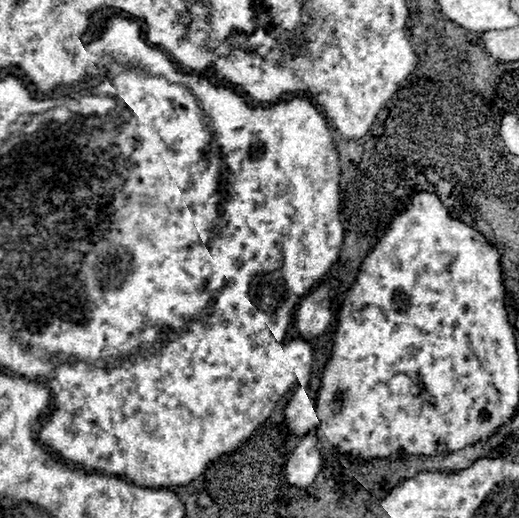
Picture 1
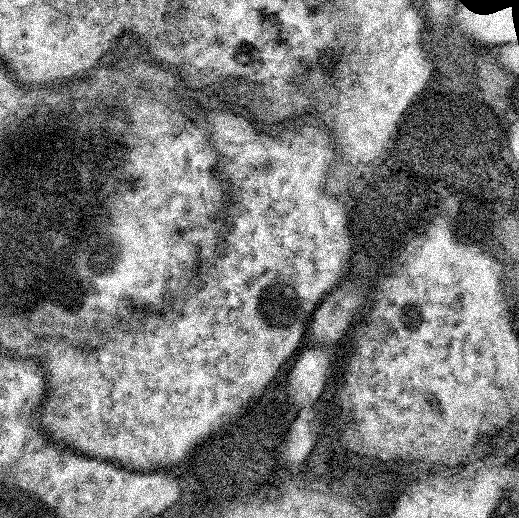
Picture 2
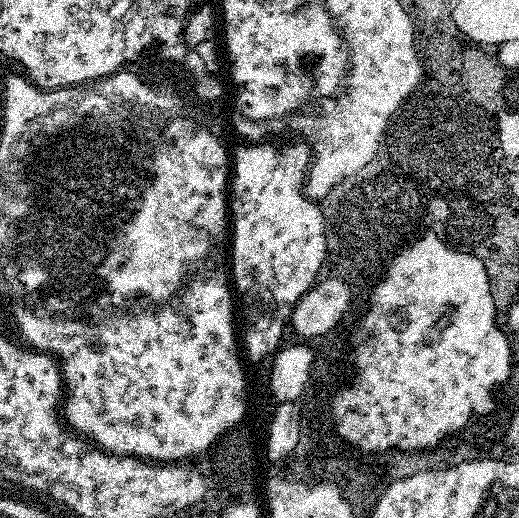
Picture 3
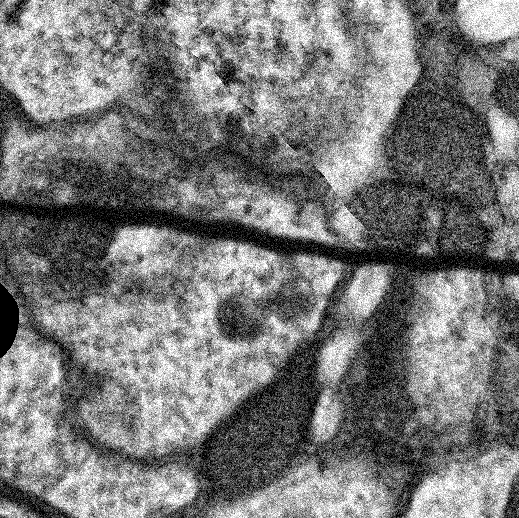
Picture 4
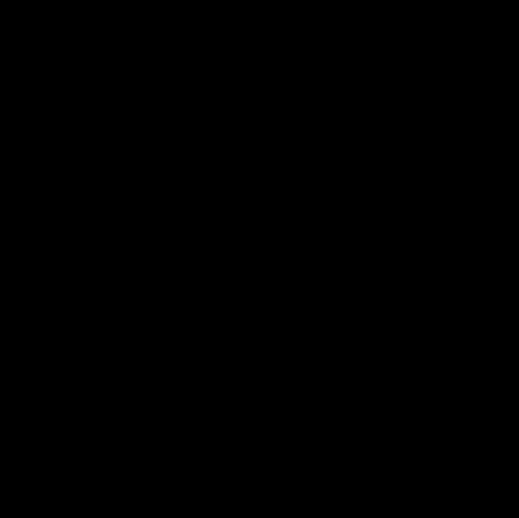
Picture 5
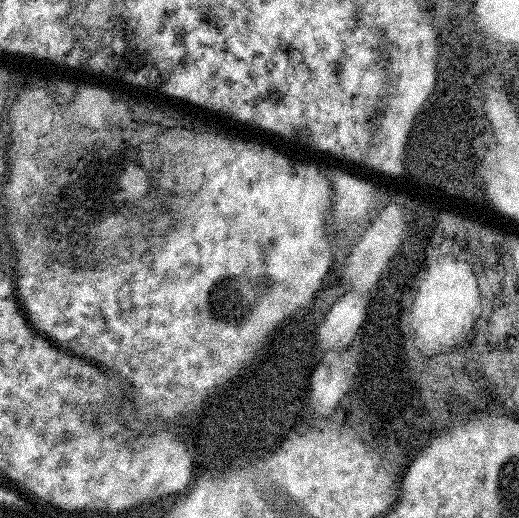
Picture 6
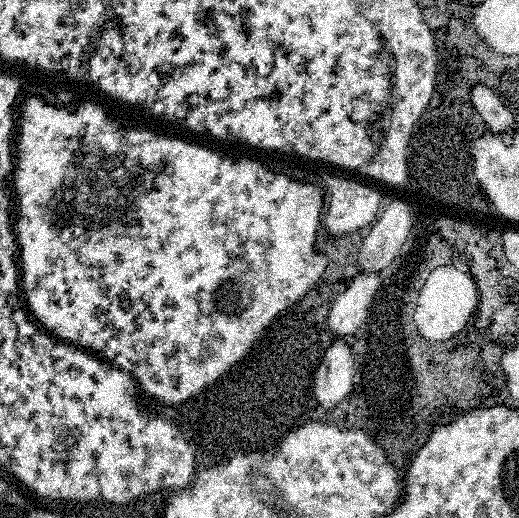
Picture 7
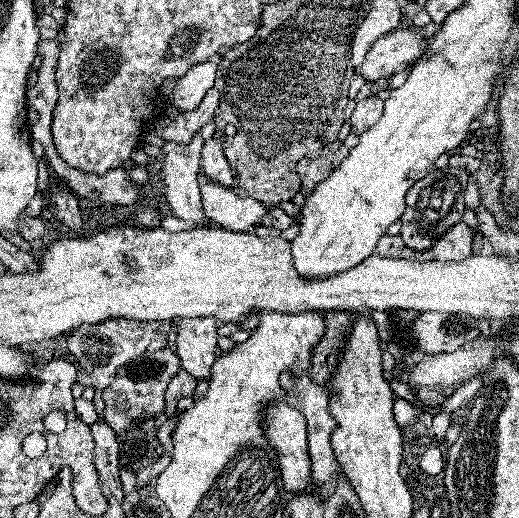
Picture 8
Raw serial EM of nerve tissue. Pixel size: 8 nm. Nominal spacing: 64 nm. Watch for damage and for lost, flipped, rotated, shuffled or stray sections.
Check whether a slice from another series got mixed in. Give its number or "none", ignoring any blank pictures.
8

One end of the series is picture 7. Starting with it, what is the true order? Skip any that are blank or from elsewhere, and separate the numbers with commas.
7, 6, 4, 3, 2, 1

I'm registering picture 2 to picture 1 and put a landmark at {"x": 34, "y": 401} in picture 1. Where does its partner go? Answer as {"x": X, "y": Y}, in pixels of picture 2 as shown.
{"x": 24, "y": 386}

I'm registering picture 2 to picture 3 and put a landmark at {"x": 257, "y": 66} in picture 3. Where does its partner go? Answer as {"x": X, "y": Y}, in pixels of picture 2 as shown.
{"x": 280, "y": 63}

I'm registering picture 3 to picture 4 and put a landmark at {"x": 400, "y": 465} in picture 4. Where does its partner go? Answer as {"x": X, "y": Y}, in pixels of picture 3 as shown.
{"x": 367, "y": 469}

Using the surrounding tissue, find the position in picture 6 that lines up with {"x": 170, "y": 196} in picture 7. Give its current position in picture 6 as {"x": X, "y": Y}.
{"x": 172, "y": 192}

